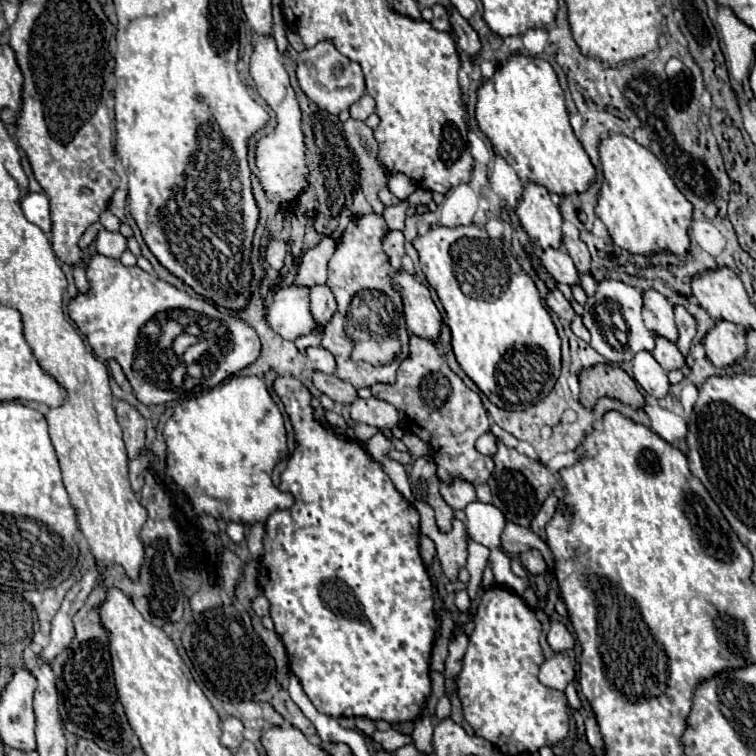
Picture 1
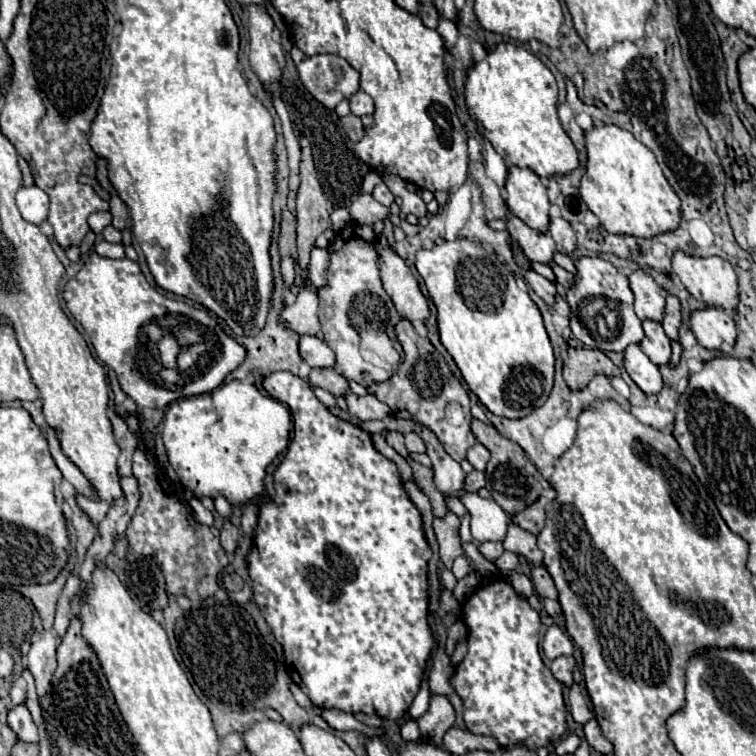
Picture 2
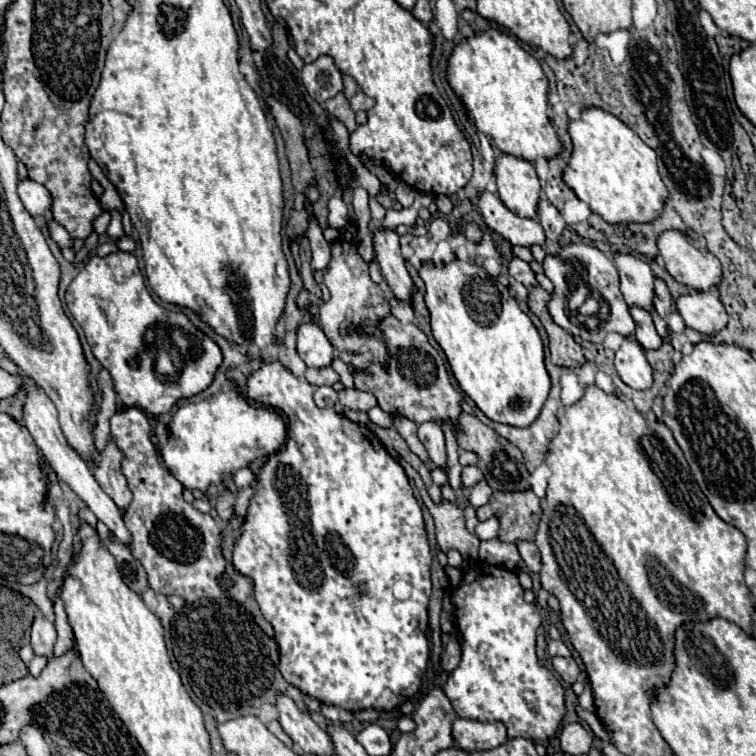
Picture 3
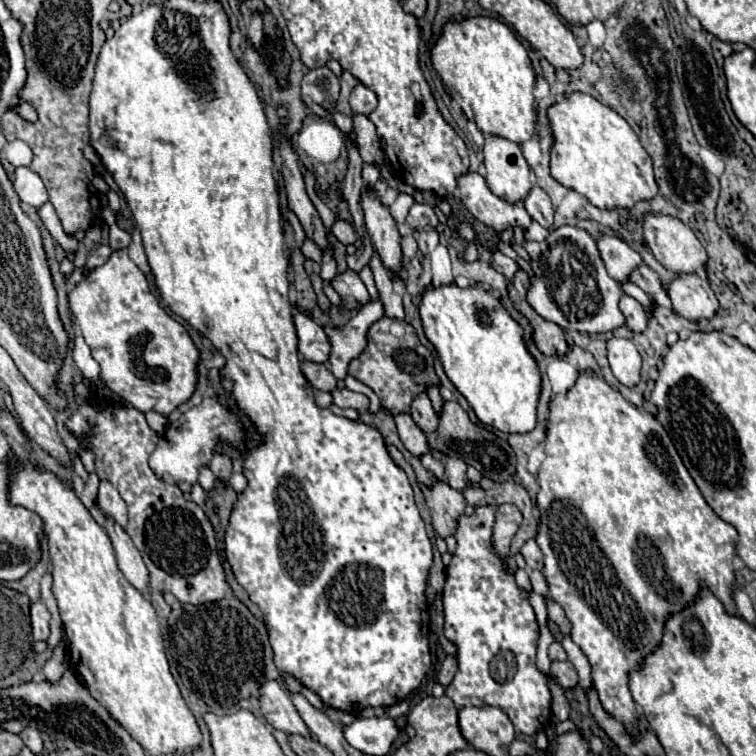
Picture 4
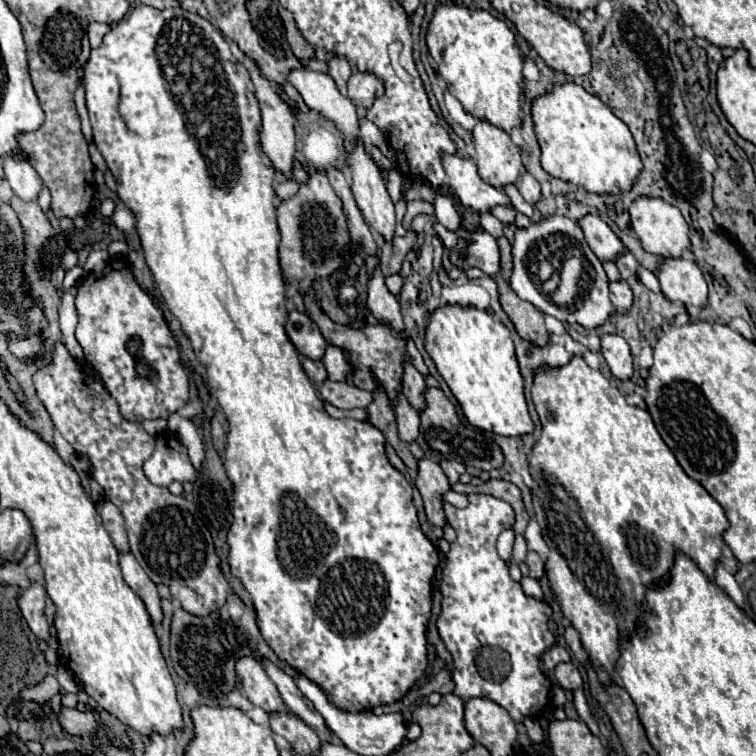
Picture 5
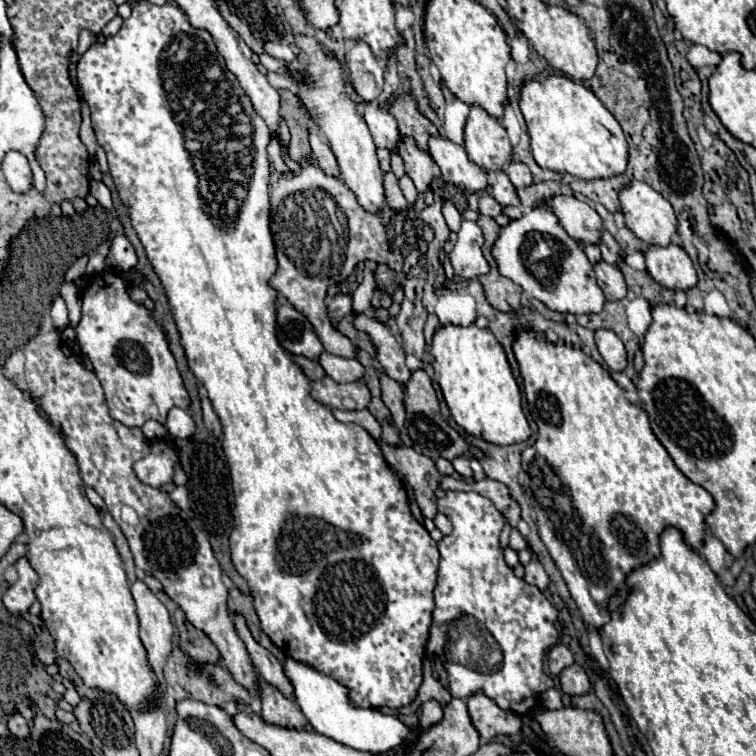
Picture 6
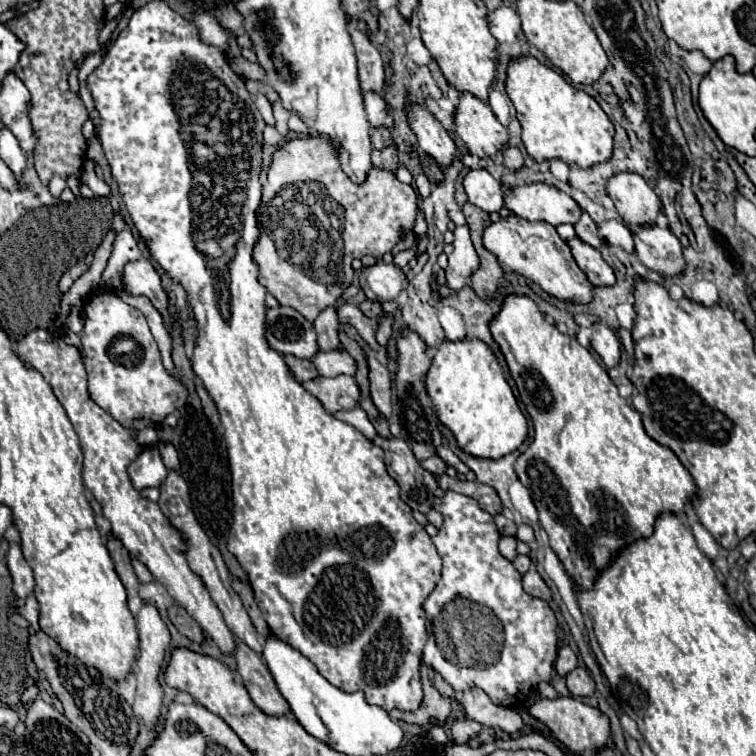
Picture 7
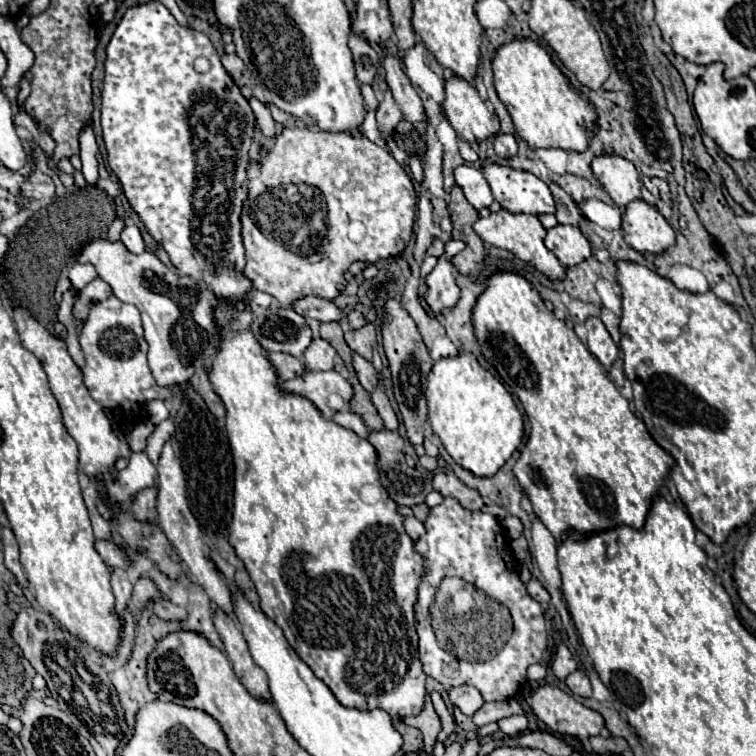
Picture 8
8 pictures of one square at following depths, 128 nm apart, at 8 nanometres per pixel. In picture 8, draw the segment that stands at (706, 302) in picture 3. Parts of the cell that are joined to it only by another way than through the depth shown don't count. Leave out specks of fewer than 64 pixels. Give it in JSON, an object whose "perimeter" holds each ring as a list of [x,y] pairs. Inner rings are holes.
{"perimeter":[[[632,200],[622,212],[622,236],[642,254],[656,254],[674,244],[674,230],[648,202]]]}

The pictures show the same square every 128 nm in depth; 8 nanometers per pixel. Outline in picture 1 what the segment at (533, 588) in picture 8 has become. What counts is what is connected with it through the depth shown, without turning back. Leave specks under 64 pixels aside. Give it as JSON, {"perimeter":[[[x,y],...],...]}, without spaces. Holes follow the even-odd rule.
{"perimeter":[[[508,522],[502,532],[502,550],[508,554],[522,554],[526,550],[540,550],[544,560],[548,564],[552,564],[552,554],[548,550],[548,546],[544,544],[544,540],[538,534],[534,534],[530,528],[524,528],[524,526],[518,526],[512,522]]]}

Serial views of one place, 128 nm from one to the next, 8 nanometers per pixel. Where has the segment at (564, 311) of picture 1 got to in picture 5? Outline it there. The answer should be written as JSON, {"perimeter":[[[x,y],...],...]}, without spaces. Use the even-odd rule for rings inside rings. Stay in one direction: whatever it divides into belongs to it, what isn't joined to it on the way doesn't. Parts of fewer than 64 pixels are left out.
{"perimeter":[[[460,228],[456,232],[462,240],[466,240],[466,248],[460,252],[460,258],[470,268],[480,268],[484,274],[494,276],[500,268],[500,254],[496,238],[490,236],[486,230],[466,230]]]}

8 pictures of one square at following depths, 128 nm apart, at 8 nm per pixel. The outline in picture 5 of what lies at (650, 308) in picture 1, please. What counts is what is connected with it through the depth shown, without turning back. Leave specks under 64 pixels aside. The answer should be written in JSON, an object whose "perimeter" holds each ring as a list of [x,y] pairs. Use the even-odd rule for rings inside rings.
{"perimeter":[[[590,212],[582,216],[578,220],[578,226],[582,228],[588,246],[600,260],[614,260],[624,250],[620,238],[608,228],[608,224],[598,214]]]}

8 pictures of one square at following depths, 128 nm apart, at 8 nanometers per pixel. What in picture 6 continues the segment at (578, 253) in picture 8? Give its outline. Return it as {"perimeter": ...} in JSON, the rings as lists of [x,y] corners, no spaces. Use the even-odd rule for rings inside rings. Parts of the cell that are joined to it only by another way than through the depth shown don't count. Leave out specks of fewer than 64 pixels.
{"perimeter":[[[604,260],[594,262],[592,266],[594,266],[596,282],[604,290],[606,298],[608,300],[622,300],[626,296],[626,282],[624,282],[622,272]]]}

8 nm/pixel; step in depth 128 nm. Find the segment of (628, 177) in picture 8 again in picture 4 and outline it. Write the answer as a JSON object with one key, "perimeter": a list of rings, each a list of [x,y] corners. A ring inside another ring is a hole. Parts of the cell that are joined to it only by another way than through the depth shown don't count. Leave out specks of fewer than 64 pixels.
{"perimeter":[[[646,214],[642,228],[644,228],[644,242],[648,244],[648,248],[652,250],[654,258],[664,268],[668,268],[668,270],[672,270],[676,274],[688,274],[688,272],[696,272],[700,266],[706,264],[706,252],[704,252],[702,244],[698,242],[698,238],[694,236],[692,228],[688,228],[676,216]]]}

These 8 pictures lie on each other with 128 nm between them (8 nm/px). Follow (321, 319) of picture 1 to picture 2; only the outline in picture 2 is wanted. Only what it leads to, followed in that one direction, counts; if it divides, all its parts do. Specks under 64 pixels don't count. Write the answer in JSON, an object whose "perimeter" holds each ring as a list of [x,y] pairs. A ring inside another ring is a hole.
{"perimeter":[[[312,246],[312,258],[310,258],[310,282],[314,288],[326,286],[326,268],[330,262],[330,252],[328,248],[318,248]]]}

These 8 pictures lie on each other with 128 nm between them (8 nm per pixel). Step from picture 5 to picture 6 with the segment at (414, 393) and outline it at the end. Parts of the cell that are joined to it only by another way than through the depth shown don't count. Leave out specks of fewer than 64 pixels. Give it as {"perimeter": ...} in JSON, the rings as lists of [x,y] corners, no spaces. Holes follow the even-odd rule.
{"perimeter":[[[356,314],[354,316],[354,326],[356,326],[356,330],[366,332],[370,336],[370,342],[372,342],[372,348],[374,348],[374,360],[382,366],[382,370],[390,378],[404,384],[412,372],[404,364],[406,354],[402,350],[402,344],[390,334],[386,324],[378,322],[372,316]]]}

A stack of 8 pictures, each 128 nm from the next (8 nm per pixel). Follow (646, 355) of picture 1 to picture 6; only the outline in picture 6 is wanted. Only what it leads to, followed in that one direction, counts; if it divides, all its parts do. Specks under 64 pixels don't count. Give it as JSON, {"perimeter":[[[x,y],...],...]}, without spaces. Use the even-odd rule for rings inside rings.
{"perimeter":[[[606,328],[596,330],[594,338],[596,338],[598,352],[602,354],[608,368],[624,370],[626,368],[626,348],[624,348],[622,340],[612,330],[606,330]]]}

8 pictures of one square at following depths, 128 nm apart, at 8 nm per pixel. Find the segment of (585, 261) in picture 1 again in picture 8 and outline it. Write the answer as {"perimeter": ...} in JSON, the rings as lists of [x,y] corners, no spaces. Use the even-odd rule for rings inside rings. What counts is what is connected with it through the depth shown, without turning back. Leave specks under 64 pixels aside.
{"perimeter":[[[504,132],[496,134],[496,138],[494,138],[494,150],[496,150],[496,154],[498,154],[500,158],[516,156],[518,146],[516,146],[514,136],[512,136],[512,134],[504,134]]]}

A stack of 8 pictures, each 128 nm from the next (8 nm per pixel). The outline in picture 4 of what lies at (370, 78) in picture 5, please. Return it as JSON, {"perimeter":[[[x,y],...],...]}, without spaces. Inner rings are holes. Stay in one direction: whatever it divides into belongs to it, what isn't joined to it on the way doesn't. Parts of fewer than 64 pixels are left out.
{"perimeter":[[[358,82],[350,94],[350,106],[352,106],[352,112],[354,114],[372,114],[374,108],[376,108],[376,94],[364,86],[362,82]]]}

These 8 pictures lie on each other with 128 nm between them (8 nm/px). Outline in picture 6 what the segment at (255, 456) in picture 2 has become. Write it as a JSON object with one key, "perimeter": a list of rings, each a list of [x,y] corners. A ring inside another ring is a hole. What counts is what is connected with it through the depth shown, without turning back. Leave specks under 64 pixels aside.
{"perimeter":[[[154,440],[156,444],[150,446],[150,454],[138,462],[134,462],[134,474],[138,476],[140,482],[160,488],[168,482],[172,482],[172,466],[176,460],[176,452],[170,444],[164,440]]]}

